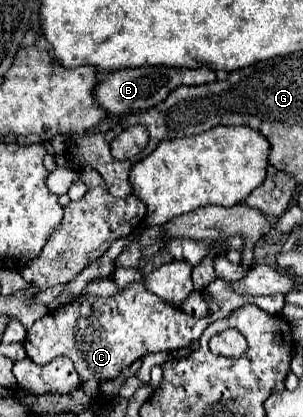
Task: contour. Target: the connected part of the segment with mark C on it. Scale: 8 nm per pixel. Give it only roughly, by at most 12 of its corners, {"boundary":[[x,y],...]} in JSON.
{"boundary":[[133,282],[51,310],[27,330],[35,364],[67,356],[81,380],[191,346],[211,322],[283,296],[203,290],[193,318]]}

